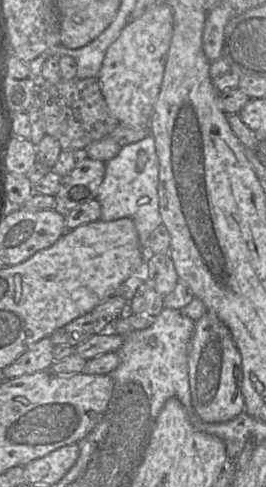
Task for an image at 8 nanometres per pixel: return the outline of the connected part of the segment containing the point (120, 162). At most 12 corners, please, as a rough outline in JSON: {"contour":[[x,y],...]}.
{"contour":[[152,134],[106,162],[100,218],[130,218],[147,255],[162,223]]}

